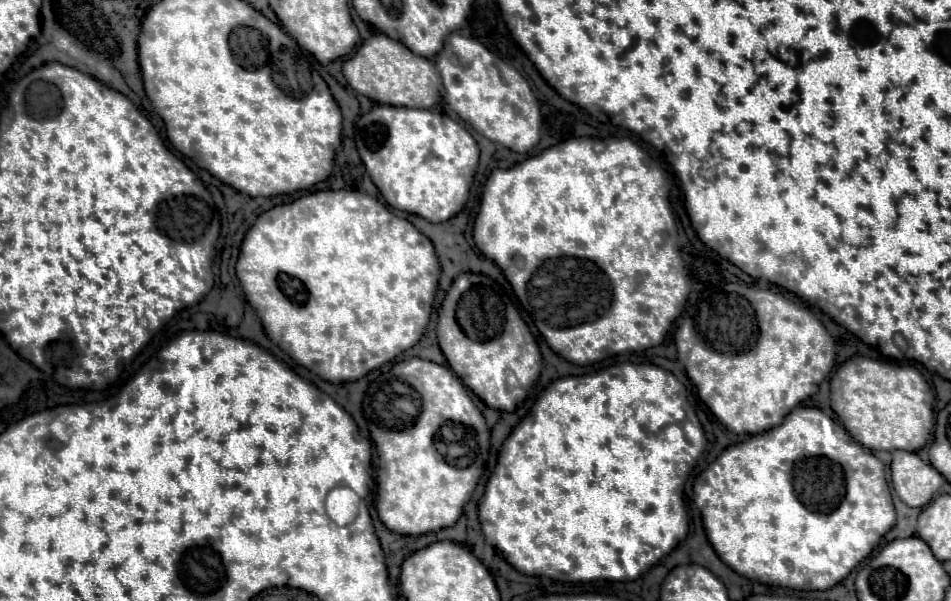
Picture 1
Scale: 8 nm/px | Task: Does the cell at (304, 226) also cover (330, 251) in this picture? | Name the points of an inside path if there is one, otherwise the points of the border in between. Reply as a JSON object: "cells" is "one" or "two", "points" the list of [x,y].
{"cells":"one","points":[[325,232]]}

